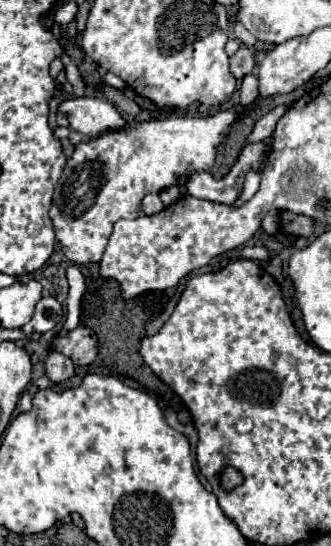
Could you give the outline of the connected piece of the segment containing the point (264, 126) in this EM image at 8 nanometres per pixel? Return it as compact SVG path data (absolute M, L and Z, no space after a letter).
M276 106L274 110L270 110L266 116L262 116L256 124L254 124L254 130L252 134L248 136L250 142L262 142L264 138L272 136L274 128L276 128L276 122L280 120L280 116L286 112L286 106Z

